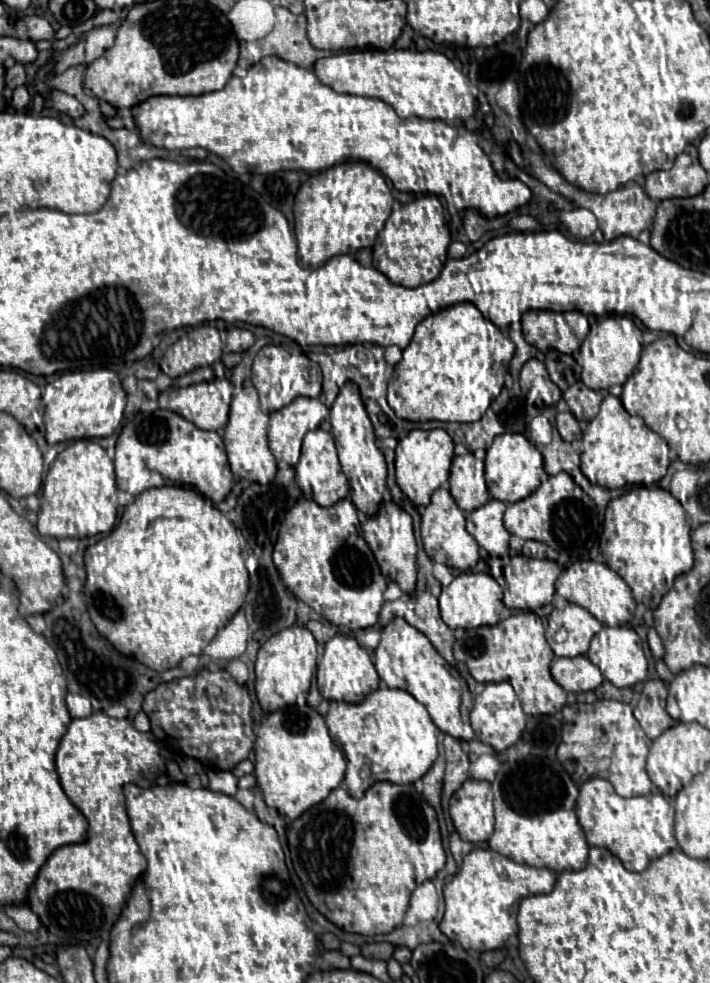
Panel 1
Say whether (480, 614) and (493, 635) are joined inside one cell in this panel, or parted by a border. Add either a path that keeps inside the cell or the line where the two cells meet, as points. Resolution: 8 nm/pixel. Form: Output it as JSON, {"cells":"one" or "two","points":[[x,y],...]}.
{"cells":"two","points":[[456,632],[463,629],[479,628],[480,626],[495,626],[500,620],[506,620],[506,618],[511,616]]}

